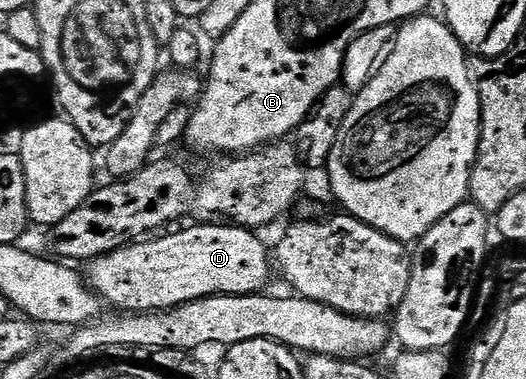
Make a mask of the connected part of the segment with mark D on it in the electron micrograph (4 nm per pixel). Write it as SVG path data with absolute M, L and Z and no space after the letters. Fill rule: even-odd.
M196 222L191 226L193 228L184 228L181 232L169 231L155 238L126 244L91 261L87 265L86 279L92 291L101 301L108 303L109 300L116 307L113 309L135 314L178 308L181 304L189 304L207 296L251 296L267 289L264 287L268 284L272 268L274 272L274 264L270 259L270 248L256 237L259 235L253 229L238 228L227 222Z

